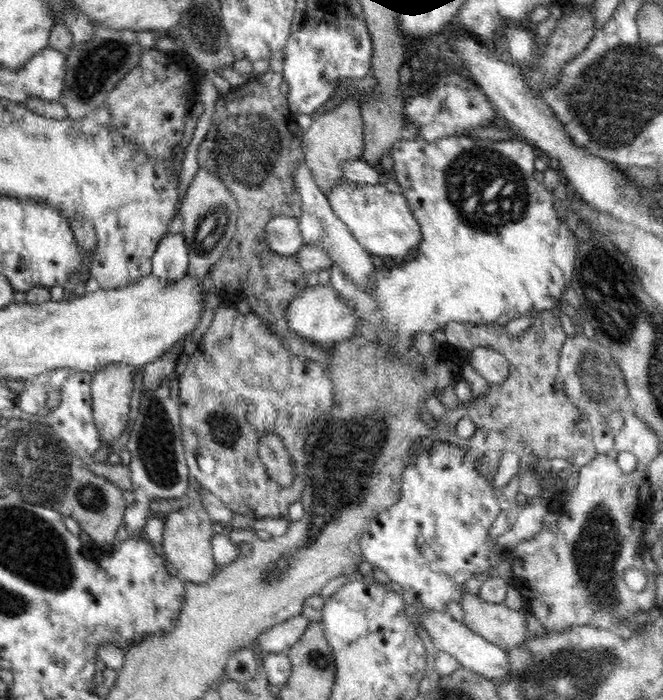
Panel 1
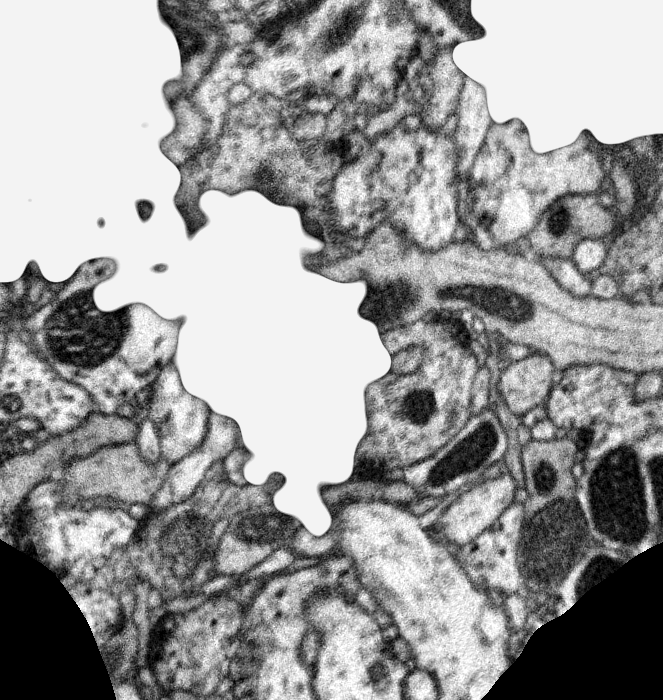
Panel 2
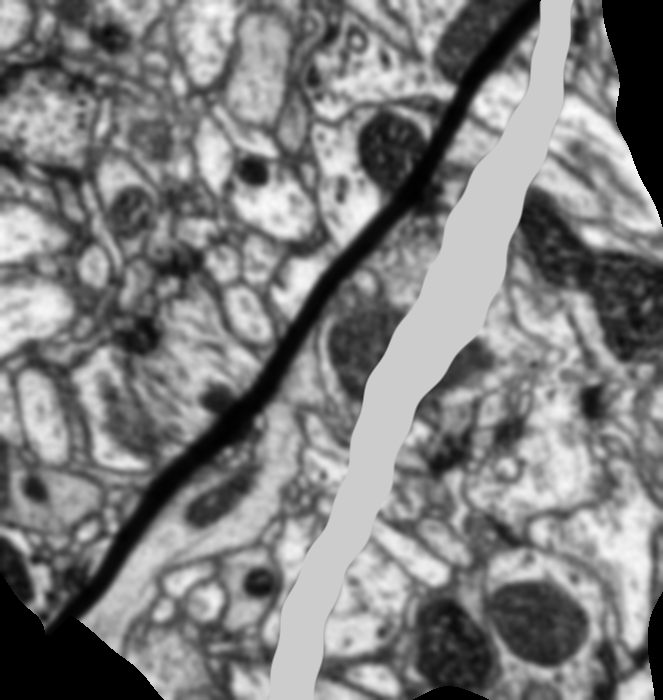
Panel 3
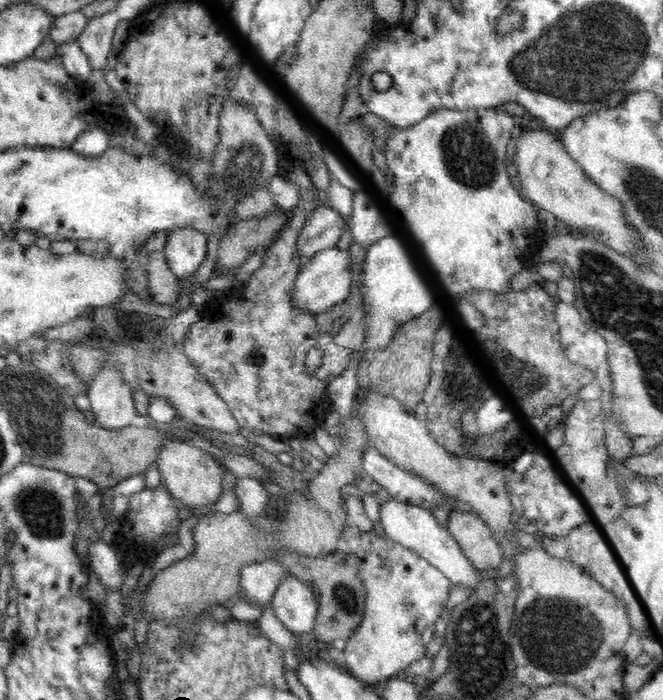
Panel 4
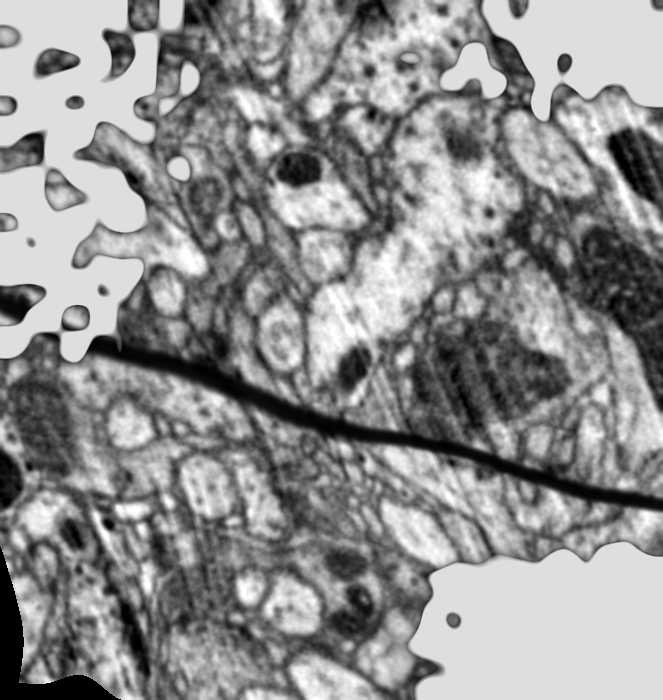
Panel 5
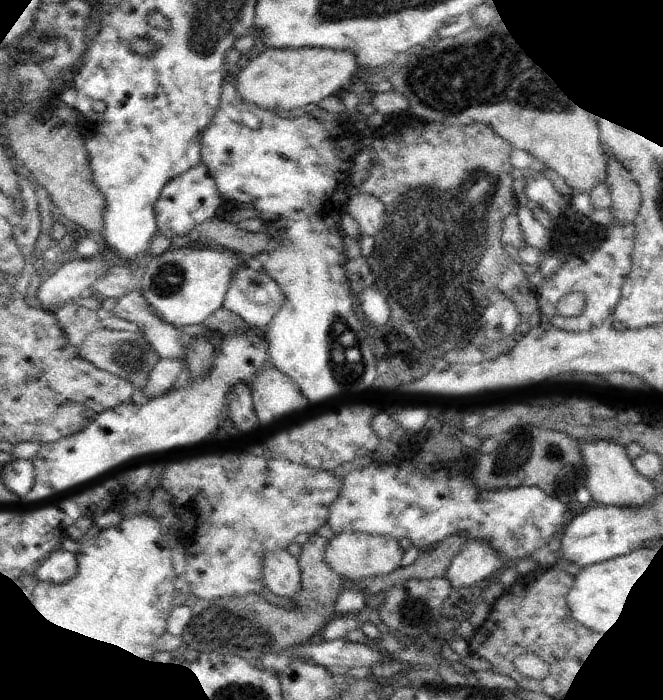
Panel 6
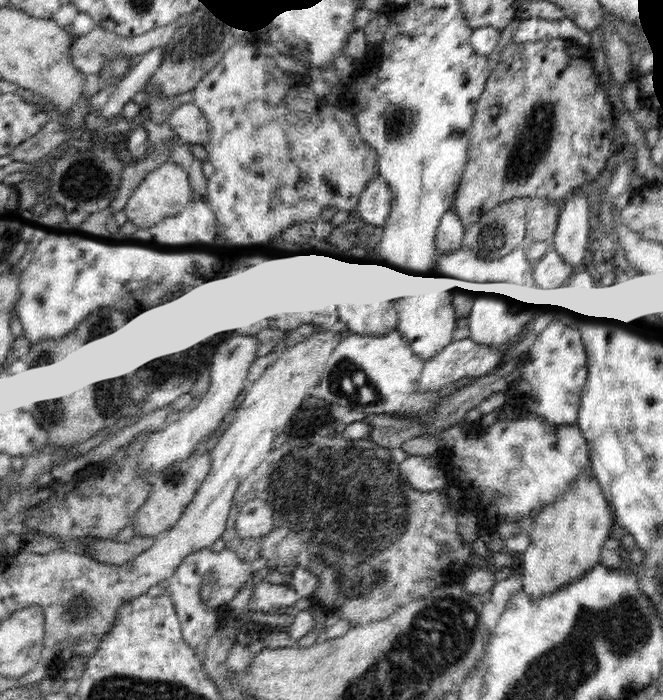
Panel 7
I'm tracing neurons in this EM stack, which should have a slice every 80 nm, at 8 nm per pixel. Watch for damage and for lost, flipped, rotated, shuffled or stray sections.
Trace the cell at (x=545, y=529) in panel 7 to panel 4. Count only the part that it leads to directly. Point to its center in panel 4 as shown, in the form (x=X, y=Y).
(x=552, y=181)

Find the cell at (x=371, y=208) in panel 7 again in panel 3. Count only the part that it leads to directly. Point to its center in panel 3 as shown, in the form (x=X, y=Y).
(x=93, y=266)

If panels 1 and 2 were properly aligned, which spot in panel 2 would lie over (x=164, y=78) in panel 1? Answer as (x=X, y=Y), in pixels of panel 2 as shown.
(x=172, y=655)

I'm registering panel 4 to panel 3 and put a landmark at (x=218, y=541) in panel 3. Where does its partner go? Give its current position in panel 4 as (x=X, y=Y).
(x=297, y=546)

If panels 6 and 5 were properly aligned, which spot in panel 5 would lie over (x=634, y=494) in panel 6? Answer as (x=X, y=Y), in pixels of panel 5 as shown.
(x=382, y=691)

